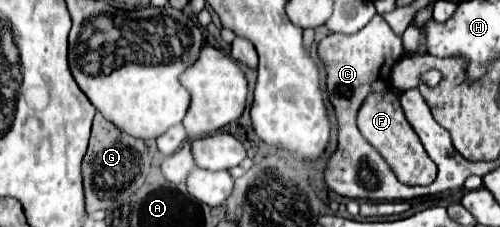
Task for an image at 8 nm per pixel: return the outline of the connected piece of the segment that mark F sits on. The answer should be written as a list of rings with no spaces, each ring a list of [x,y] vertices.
[[[391,90],[387,94],[371,94],[365,104],[359,110],[359,118],[357,118],[357,126],[361,130],[361,134],[379,150],[379,154],[389,162],[389,166],[393,168],[395,176],[399,182],[403,184],[411,184],[411,186],[427,186],[435,180],[437,176],[437,166],[435,162],[431,162],[431,158],[427,156],[423,144],[419,142],[417,134],[413,132],[413,128],[409,126],[409,122],[403,116],[403,110],[397,102],[399,92]]]

